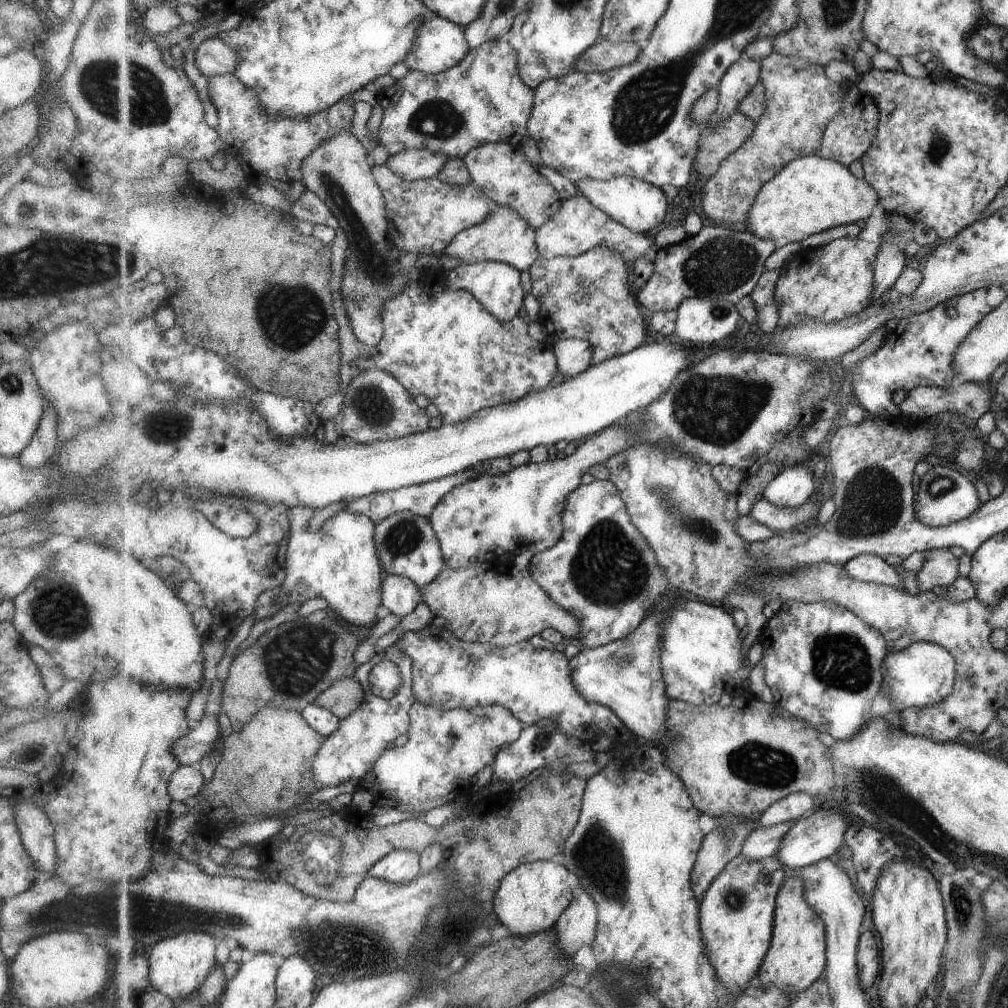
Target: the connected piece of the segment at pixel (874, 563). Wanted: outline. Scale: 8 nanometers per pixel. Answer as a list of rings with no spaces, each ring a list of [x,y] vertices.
[[[863,553],[848,560],[844,565],[853,578],[905,589],[896,568],[881,555]]]

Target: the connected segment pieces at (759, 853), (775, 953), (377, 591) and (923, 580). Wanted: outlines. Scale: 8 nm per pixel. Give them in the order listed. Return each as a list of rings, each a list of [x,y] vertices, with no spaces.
[[[795,819],[772,827],[759,825],[745,841],[741,855],[745,855],[748,859],[755,859],[756,861],[767,857],[775,857],[781,848],[784,838],[797,821]]]
[[[793,873],[777,895],[772,945],[758,974],[766,989],[776,985],[797,995],[816,983],[828,965],[825,923],[804,897],[804,888],[804,880]]]
[[[309,507],[289,509],[292,537],[286,556],[288,573],[281,587],[291,603],[301,605],[306,600],[323,597],[343,620],[370,630],[385,612],[382,582],[386,573],[376,547],[376,522],[343,509],[327,520],[318,532],[307,532],[313,512],[317,511]]]
[[[948,548],[933,549],[916,575],[924,595],[931,595],[935,587],[949,586],[959,578],[959,558]]]

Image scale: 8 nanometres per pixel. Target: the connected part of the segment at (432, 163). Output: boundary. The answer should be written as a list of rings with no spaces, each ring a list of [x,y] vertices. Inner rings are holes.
[[[407,149],[389,154],[387,165],[393,172],[408,181],[437,177],[449,157],[427,149]]]

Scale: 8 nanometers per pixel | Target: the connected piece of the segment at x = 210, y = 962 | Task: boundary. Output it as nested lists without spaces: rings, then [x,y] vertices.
[[[183,931],[158,942],[147,951],[152,986],[167,998],[181,1002],[196,994],[216,968],[216,950],[219,942],[213,935],[197,931]]]

